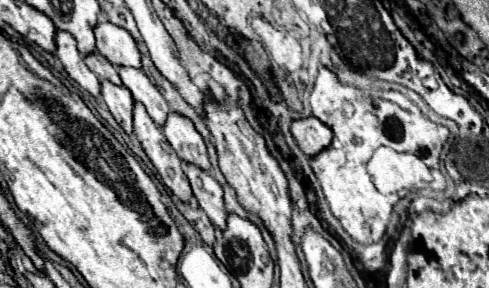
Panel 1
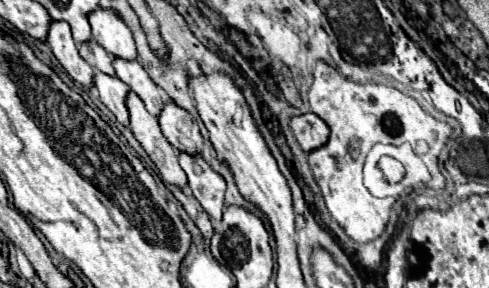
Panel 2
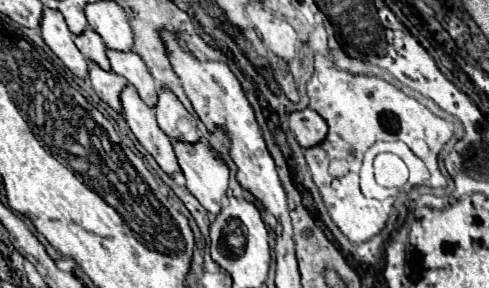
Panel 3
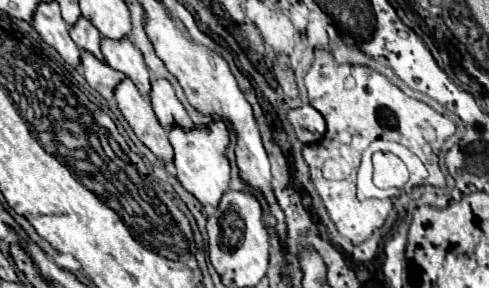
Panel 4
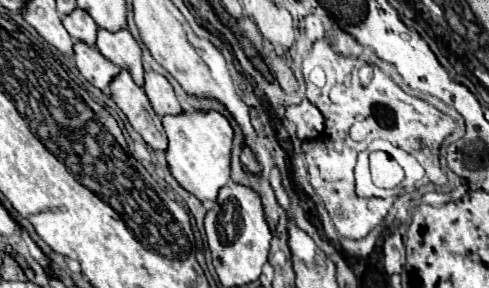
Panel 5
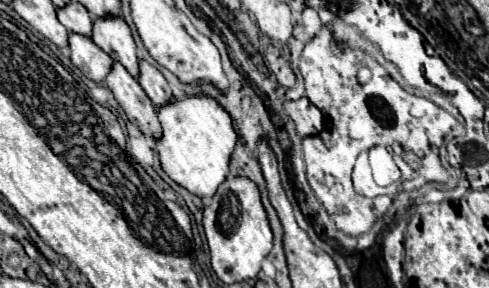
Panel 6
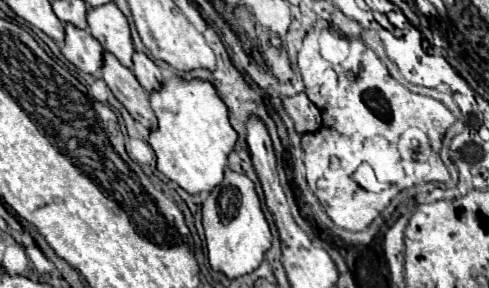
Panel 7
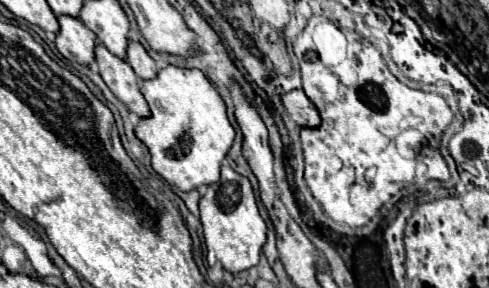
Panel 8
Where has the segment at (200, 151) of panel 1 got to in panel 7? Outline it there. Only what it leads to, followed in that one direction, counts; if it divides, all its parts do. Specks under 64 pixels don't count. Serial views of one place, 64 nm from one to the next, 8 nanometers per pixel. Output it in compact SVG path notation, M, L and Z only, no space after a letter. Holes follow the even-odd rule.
M142 52L134 54L134 74L136 74L138 82L142 84L142 88L146 92L150 92L150 94L156 92L160 88L162 80L164 80L160 70L158 70L158 66L146 54L142 54Z

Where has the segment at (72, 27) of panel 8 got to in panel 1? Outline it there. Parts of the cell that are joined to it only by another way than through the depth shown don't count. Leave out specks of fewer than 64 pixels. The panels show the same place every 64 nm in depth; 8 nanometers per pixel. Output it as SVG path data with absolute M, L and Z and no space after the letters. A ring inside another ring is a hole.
M102 80L102 98L112 112L114 120L120 124L120 128L126 134L132 134L132 110L134 110L134 98L124 86L116 86L108 80Z

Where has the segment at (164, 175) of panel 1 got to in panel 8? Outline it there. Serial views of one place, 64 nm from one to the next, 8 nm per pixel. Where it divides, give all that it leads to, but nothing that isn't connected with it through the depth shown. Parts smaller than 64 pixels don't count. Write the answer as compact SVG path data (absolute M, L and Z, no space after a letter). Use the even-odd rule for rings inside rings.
M102 44L96 46L96 62L100 76L112 94L138 118L148 118L148 104L140 92L140 80L134 70Z

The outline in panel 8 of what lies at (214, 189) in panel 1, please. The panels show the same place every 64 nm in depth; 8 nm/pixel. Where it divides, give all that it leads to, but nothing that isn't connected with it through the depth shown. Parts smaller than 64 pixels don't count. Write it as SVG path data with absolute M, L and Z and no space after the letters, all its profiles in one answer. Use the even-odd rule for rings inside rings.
M166 66L154 80L140 82L152 116L142 118L136 136L152 154L152 168L184 192L220 180L220 166L234 142L234 128L226 118L226 106L216 88L200 70Z

